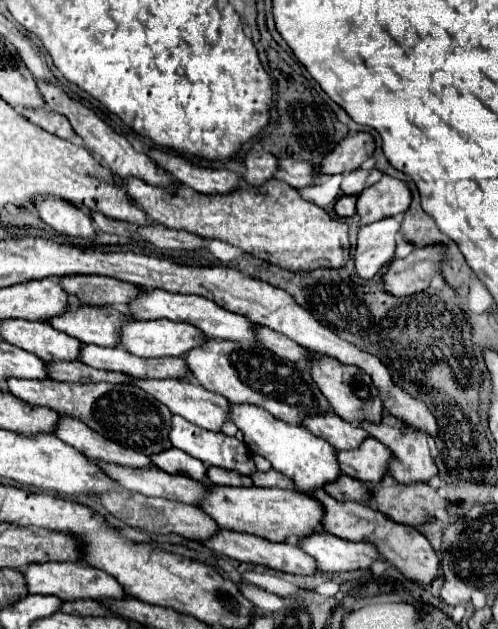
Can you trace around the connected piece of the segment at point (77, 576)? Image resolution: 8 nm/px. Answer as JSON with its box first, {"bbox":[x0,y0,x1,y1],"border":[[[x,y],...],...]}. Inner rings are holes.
{"bbox":[24,562,124,600],"border":[[[44,562],[44,564],[30,564],[26,566],[24,582],[28,588],[28,594],[50,594],[58,596],[60,600],[74,600],[74,598],[124,598],[124,590],[120,584],[108,576],[106,572],[100,572],[92,566],[86,566],[82,562]]]}

